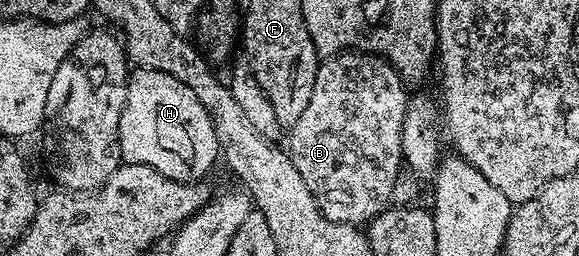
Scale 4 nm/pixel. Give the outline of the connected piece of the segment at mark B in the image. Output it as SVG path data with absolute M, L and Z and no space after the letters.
M346 52L336 57L330 57L320 63L317 82L314 83L313 96L309 100L304 113L301 114L301 119L297 122L297 126L290 131L289 140L291 136L291 148L289 147L289 155L297 168L297 172L304 179L305 186L309 187L310 193L319 202L319 208L322 210L322 213L330 221L363 226L370 223L380 213L390 207L394 189L403 172L403 126L409 115L407 91L409 91L408 87L400 78L399 72L383 57L378 57L374 54Z

